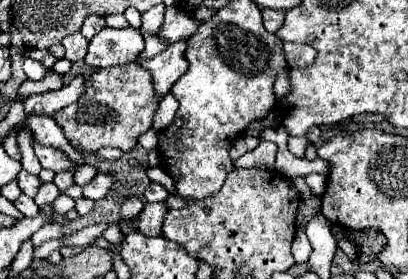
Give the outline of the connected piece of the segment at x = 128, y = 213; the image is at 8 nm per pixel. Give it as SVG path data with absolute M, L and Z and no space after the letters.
M130 196L122 202L122 208L120 208L120 216L122 218L136 218L140 214L140 210L144 208L142 200L136 198L136 196Z

